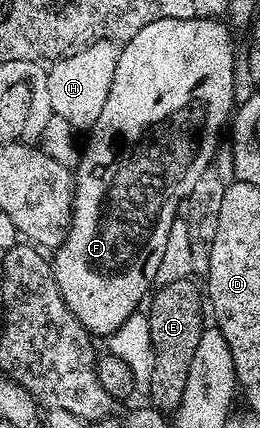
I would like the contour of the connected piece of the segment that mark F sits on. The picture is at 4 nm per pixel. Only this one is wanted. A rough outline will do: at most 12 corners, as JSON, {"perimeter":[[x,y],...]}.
{"perimeter":[[221,18],[121,46],[51,263],[93,336],[154,289],[234,112]]}

